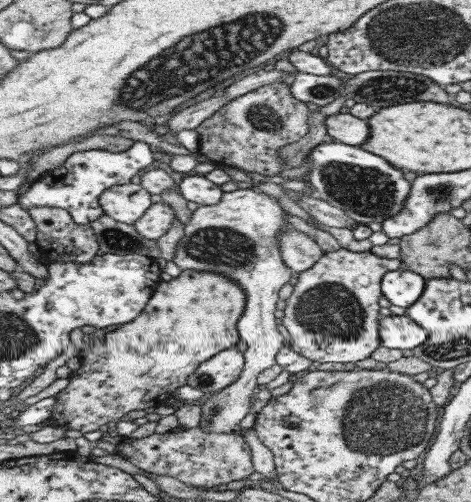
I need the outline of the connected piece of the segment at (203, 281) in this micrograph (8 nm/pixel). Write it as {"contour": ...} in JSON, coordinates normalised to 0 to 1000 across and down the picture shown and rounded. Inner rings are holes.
{"contour":[[[384,538],[378,550],[369,552],[369,556],[365,554],[361,560],[352,560],[352,564],[340,560],[331,576],[327,576],[318,596],[310,602],[306,618],[297,622],[297,627],[285,633],[280,641],[268,643],[248,655],[242,655],[242,659],[225,663],[212,687],[197,691],[193,699],[170,713],[170,733],[151,743],[144,767],[115,787],[117,801],[110,809],[113,817],[106,819],[106,847],[121,851],[130,859],[140,855],[161,855],[161,859],[170,859],[176,865],[187,863],[187,859],[204,859],[221,847],[234,849],[240,841],[251,843],[257,833],[282,825],[287,819],[299,821],[312,811],[331,811],[363,799],[369,775],[386,771],[386,767],[393,765],[393,755],[399,747],[408,745],[408,739],[416,737],[420,727],[448,715],[467,699],[495,693],[507,679],[503,667],[503,641],[510,629],[514,629],[514,618],[518,618],[518,580],[514,580],[497,560],[480,556],[480,550],[450,544],[448,540]]]}

